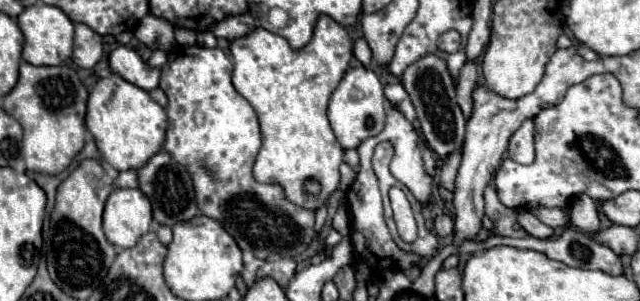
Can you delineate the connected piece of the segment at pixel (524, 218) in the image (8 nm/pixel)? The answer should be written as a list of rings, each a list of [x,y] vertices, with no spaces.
[[[519,209],[517,213],[519,213],[519,217],[517,217],[519,225],[521,225],[529,235],[533,235],[533,237],[537,237],[537,239],[551,239],[551,237],[555,235],[555,231],[553,231],[551,227],[545,227],[545,223],[541,223],[533,213],[529,213],[529,211],[525,211],[525,209]]]

